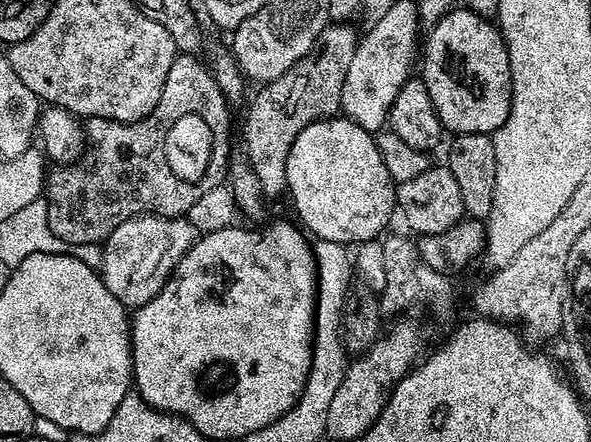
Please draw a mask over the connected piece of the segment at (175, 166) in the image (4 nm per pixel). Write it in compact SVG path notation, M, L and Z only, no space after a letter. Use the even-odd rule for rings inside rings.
M194 54L175 55L172 62L172 70L168 70L168 78L164 78L164 91L160 94L160 102L147 114L143 120L138 120L135 124L115 124L113 120L101 120L95 116L89 117L84 124L84 154L79 155L77 159L68 164L54 166L49 169L46 177L46 187L44 189L44 199L47 202L48 226L52 228L56 237L63 239L68 244L99 244L101 245L120 226L120 222L128 222L137 216L147 214L157 214L159 216L185 216L188 210L192 210L193 204L201 198L202 195L208 194L208 190L216 190L223 187L228 180L228 165L232 159L230 144L226 141L226 123L230 120L230 112L226 95L216 86L212 78L209 67L205 63L198 64L199 57ZM170 112L174 116L182 119L182 124L186 129L182 132L182 140L173 140L174 124L170 121Z

